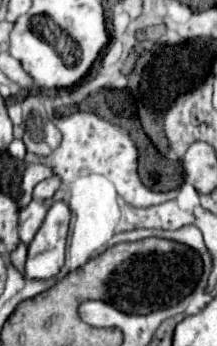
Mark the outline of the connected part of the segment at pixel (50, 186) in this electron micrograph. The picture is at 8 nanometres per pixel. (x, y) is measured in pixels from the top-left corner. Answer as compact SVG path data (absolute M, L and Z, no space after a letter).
M51 176L47 180L41 180L35 190L33 190L33 198L35 200L49 200L53 198L53 194L59 190L59 178L57 176Z

